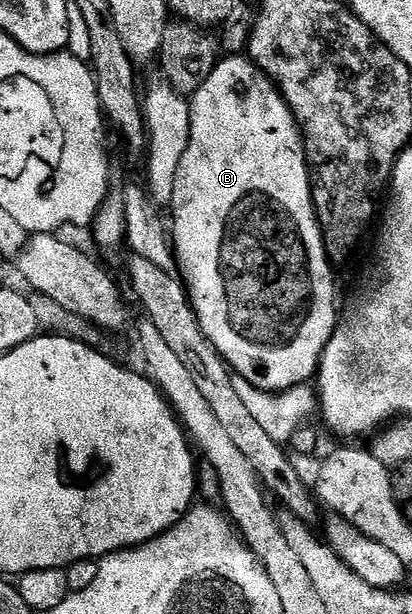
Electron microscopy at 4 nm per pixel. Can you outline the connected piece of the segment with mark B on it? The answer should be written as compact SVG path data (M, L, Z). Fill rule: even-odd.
M242 54L220 58L213 73L209 73L209 81L205 81L205 85L201 85L201 89L190 96L189 102L189 145L181 157L181 165L177 165L177 177L173 181L173 201L169 208L169 234L175 249L177 271L187 289L187 298L191 301L191 308L195 311L205 337L238 378L249 381L249 385L262 391L288 391L291 387L302 387L310 380L307 379L310 375L312 378L318 372L323 350L330 341L331 334L335 332L337 322L335 275L331 272L333 264L327 257L323 230L319 228L315 202L311 199L311 172L307 169L307 154L303 151L303 133L274 83L250 58Z

